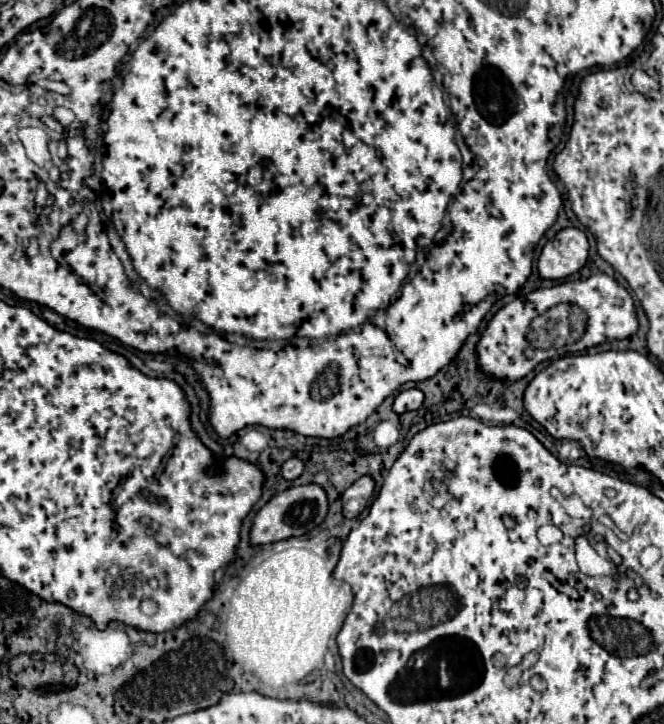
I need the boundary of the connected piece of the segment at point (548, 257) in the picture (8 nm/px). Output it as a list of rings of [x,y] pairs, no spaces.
[[[563,228],[549,240],[539,256],[537,268],[541,278],[561,280],[581,270],[589,256],[589,240],[579,228]]]

